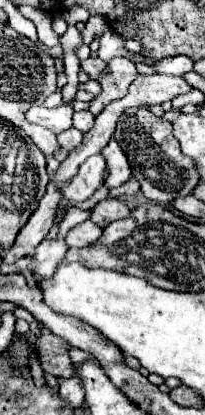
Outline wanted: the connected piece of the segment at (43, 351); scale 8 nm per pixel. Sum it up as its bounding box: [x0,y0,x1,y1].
[35,326,75,378]

